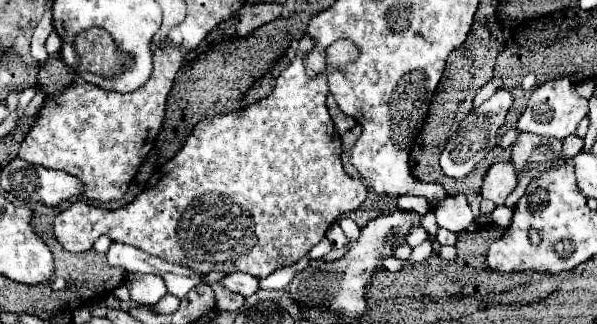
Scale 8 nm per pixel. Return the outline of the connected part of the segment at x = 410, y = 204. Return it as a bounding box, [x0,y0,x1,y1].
[397,196,431,214]

